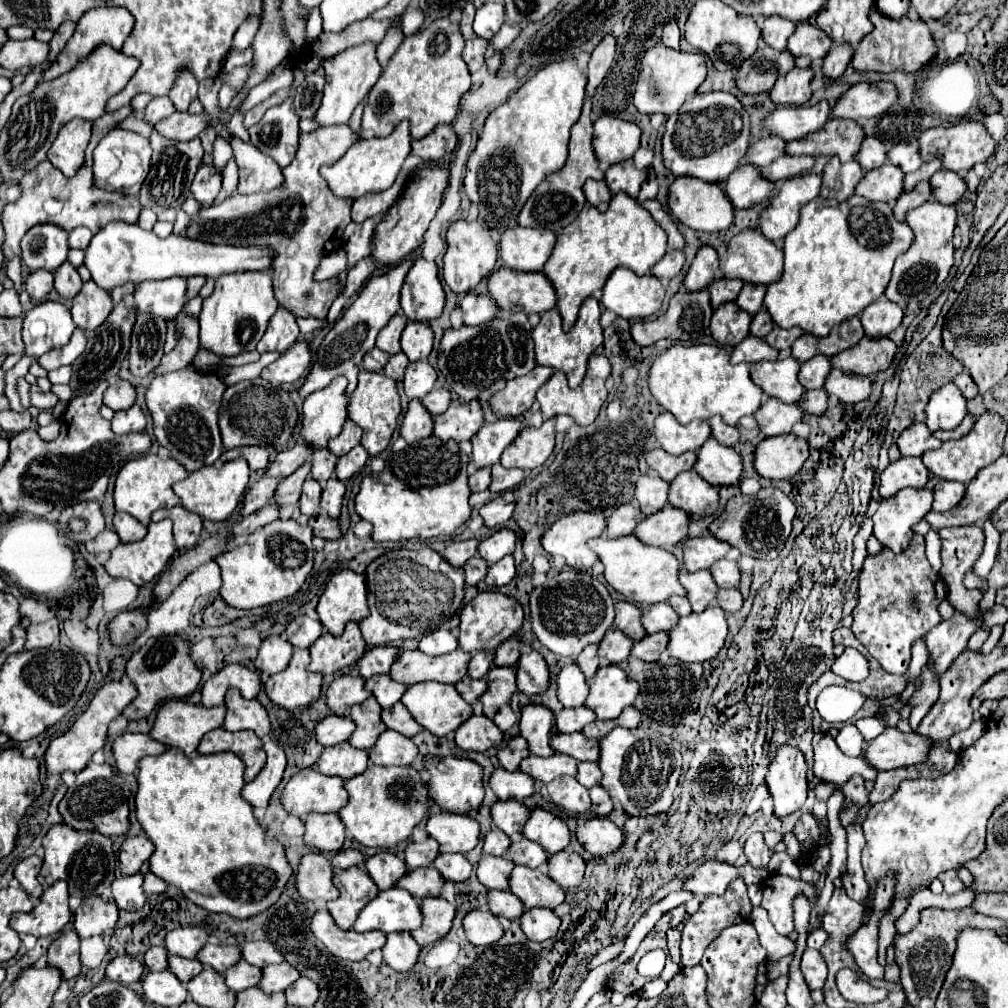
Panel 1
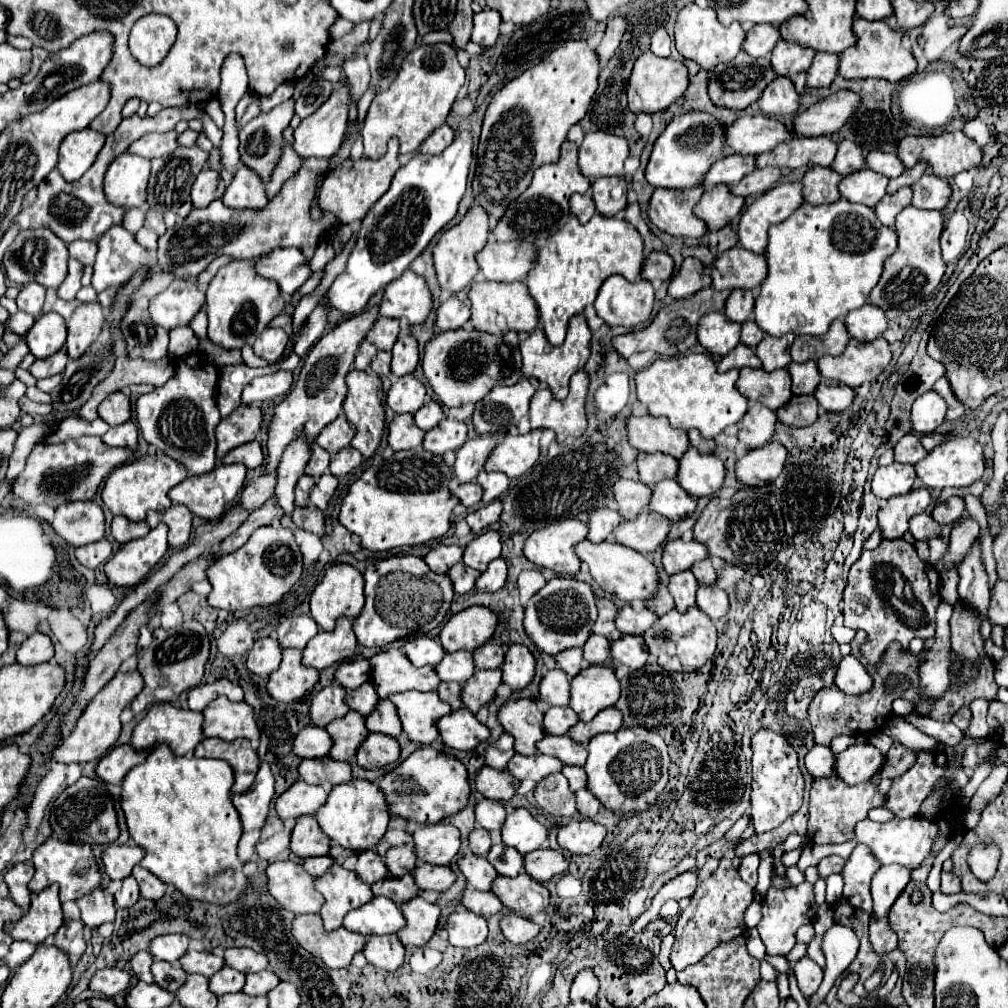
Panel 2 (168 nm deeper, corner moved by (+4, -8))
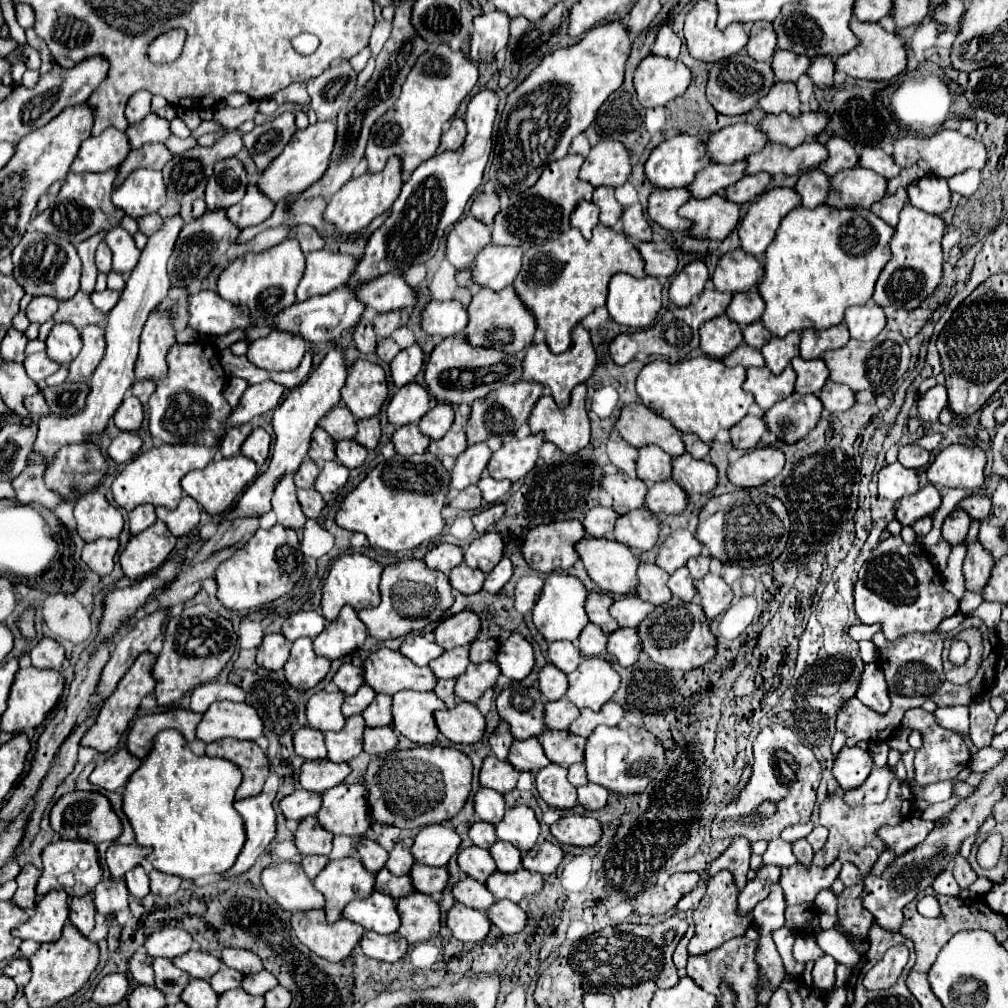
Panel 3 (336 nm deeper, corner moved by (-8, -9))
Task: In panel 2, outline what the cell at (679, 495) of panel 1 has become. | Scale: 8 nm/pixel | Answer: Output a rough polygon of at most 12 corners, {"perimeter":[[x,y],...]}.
{"perimeter":[[676,480],[652,488],[650,510],[672,522],[696,512],[696,498]]}

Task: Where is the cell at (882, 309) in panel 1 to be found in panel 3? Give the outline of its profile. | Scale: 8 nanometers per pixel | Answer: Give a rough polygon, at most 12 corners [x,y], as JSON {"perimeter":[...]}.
{"perimeter":[[874,301],[844,315],[852,339],[872,341],[886,315]]}

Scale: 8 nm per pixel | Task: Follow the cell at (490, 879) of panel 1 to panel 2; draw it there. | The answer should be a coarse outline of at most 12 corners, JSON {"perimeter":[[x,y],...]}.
{"perimeter":[[484,856],[458,860],[460,872],[476,890],[490,890],[498,876]]}

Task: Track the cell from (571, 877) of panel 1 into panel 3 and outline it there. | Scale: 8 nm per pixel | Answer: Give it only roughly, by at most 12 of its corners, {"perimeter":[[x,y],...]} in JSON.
{"perimeter":[[544,841],[522,853],[522,865],[548,877],[564,851]]}

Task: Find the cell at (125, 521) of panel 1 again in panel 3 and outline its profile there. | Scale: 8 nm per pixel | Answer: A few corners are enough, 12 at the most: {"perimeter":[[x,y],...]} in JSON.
{"perimeter":[[138,505],[130,515],[132,535],[156,521],[152,505]]}

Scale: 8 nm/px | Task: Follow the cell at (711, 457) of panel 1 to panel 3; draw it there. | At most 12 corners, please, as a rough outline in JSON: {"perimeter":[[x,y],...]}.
{"perimeter":[[690,453],[672,457],[672,479],[686,495],[710,493],[718,473]]}

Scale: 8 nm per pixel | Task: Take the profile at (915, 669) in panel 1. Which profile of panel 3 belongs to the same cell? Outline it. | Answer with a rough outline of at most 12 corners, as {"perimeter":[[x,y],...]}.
{"perimeter":[[982,603],[965,618],[976,615],[996,629],[1002,607],[996,603]]}

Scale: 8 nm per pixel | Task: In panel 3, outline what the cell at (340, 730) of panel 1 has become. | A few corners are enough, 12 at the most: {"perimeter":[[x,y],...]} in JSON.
{"perimeter":[[302,727],[294,751],[304,759],[324,759],[324,733]]}

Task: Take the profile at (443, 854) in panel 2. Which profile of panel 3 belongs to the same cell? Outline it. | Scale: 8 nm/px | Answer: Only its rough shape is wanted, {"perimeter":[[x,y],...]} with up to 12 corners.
{"perimeter":[[428,825],[418,831],[412,857],[446,867],[458,851],[452,827]]}

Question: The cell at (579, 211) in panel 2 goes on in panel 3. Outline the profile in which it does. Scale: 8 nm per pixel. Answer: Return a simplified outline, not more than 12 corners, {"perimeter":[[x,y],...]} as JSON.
{"perimeter":[[582,201],[572,217],[570,227],[582,231],[588,239],[598,225],[594,203]]}

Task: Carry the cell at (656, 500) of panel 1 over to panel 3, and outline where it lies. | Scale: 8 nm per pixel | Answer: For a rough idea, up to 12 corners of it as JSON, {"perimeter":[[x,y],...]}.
{"perimeter":[[622,471],[600,477],[612,509],[624,515],[644,505],[648,485]]}

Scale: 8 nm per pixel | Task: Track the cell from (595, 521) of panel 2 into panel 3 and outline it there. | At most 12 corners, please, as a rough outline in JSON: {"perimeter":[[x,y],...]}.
{"perimeter":[[596,505],[584,515],[586,535],[604,537],[618,513]]}

